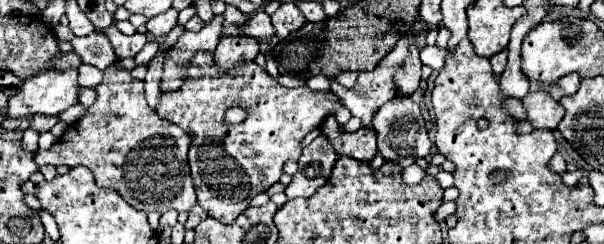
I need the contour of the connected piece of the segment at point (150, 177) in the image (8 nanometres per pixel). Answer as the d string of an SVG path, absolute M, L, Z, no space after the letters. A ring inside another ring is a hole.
M111 65L103 73L103 81L95 87L97 99L87 109L87 113L67 127L67 131L57 139L51 149L37 149L33 153L33 159L39 167L43 165L85 165L93 171L95 183L105 189L115 189L131 207L151 213L165 213L169 209L175 211L189 211L195 203L195 189L191 185L191 173L187 163L187 151L191 137L181 131L177 125L161 119L145 101L143 81L135 81L129 71L119 69L117 65Z

